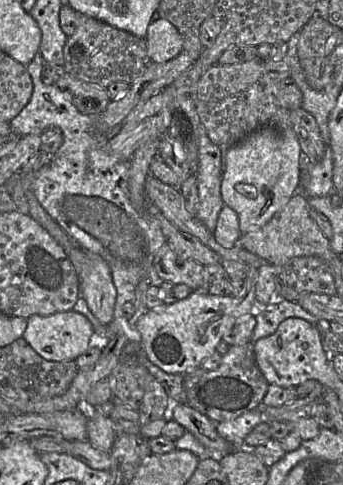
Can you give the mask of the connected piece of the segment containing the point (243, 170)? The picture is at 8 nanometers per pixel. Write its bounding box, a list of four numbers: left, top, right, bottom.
[221,126,301,235]

